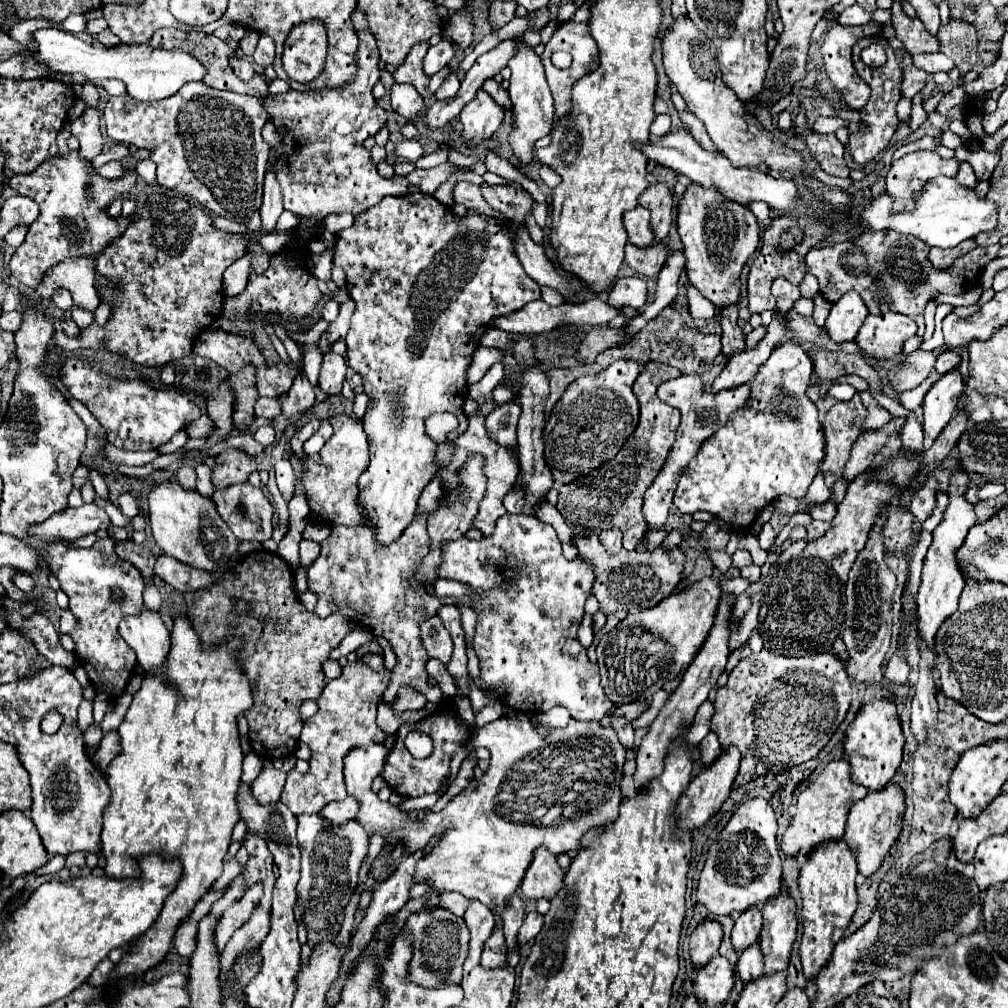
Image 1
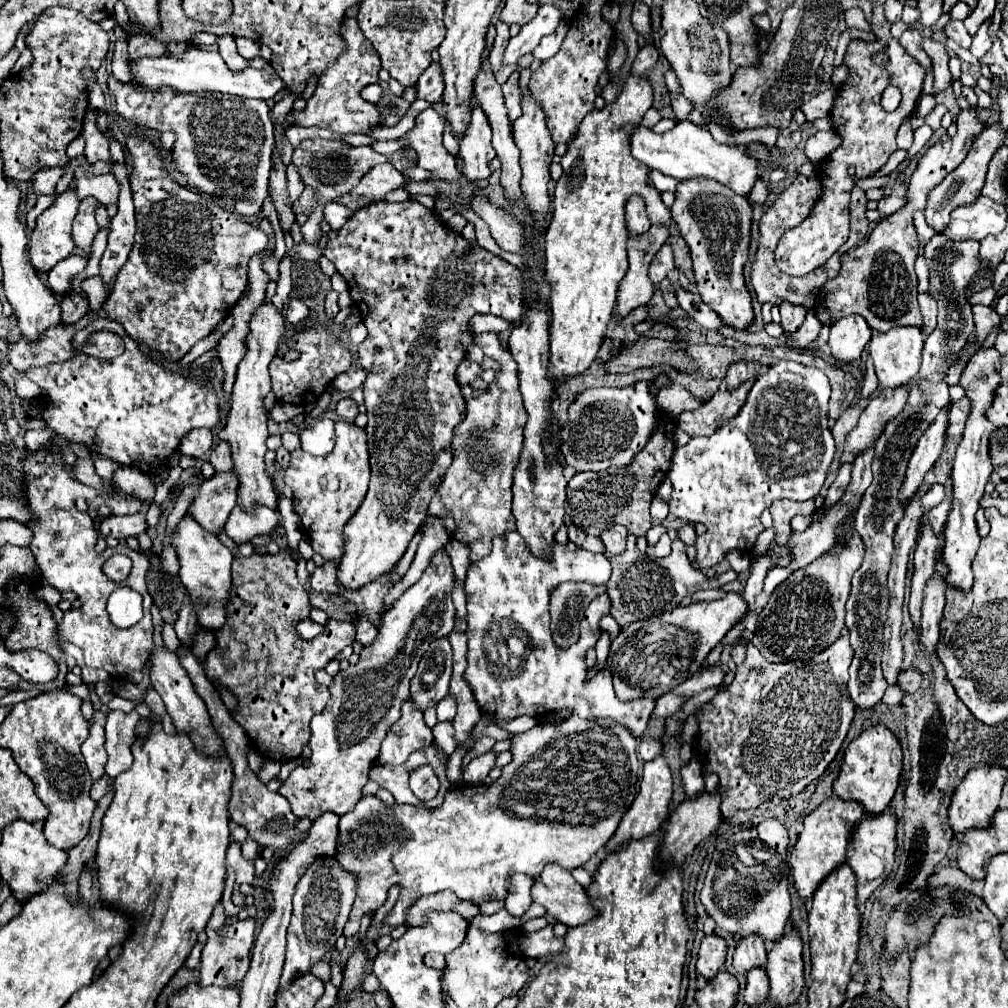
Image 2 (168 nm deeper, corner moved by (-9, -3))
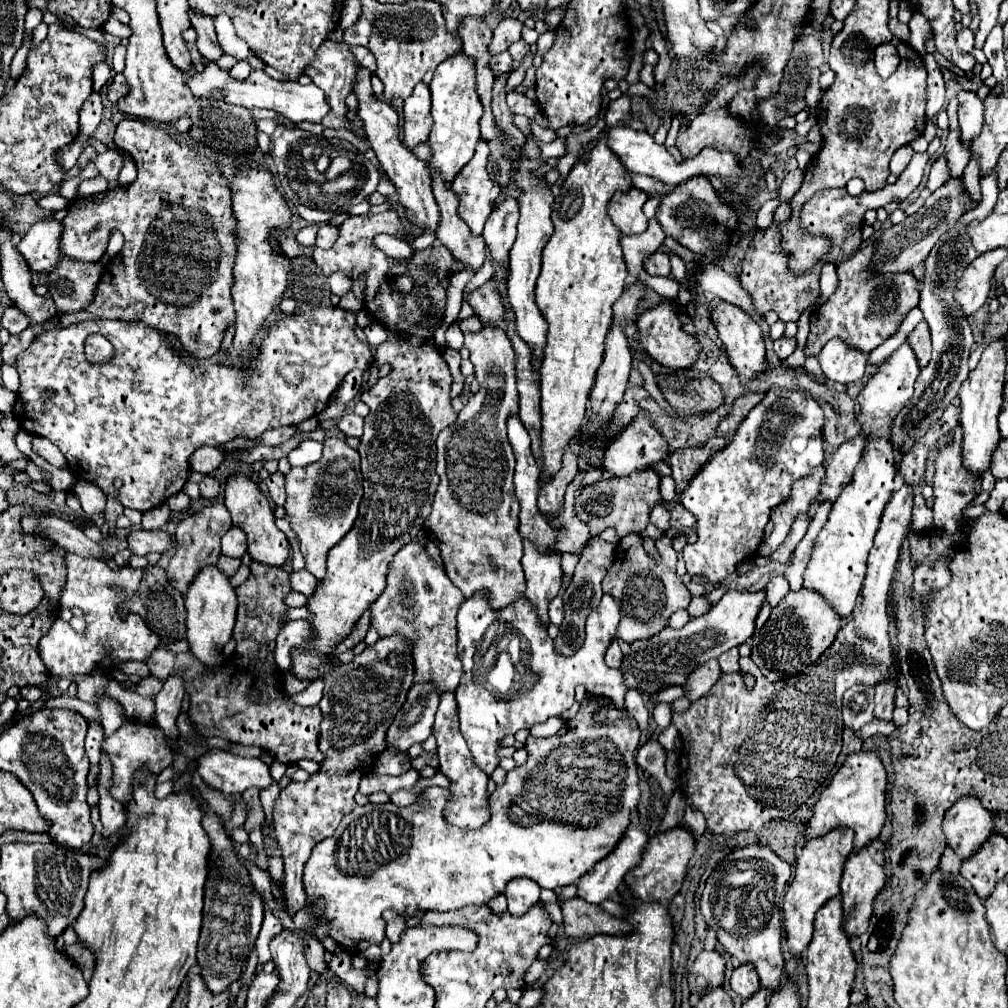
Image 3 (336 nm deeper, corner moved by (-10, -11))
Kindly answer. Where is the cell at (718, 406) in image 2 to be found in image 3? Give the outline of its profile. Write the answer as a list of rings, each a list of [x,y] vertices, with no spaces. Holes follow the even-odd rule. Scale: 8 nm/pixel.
[[[712,436],[706,446],[702,448],[684,448],[678,450],[670,456],[670,468],[672,468],[672,478],[676,482],[676,496],[688,488],[688,482],[704,468],[704,464],[724,446],[724,438]]]

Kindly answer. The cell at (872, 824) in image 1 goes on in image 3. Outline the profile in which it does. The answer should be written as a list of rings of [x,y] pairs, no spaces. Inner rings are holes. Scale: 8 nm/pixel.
[[[874,840],[866,848],[856,850],[848,856],[848,862],[844,866],[844,874],[840,880],[840,896],[842,896],[842,910],[844,910],[844,932],[848,938],[862,936],[868,928],[872,904],[876,894],[884,888],[886,874],[884,874],[884,844]]]

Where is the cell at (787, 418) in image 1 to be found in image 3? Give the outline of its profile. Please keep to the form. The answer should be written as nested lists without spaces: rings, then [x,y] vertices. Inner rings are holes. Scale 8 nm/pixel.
[[[772,388],[740,424],[736,438],[714,454],[704,470],[692,478],[688,490],[680,496],[680,504],[698,520],[698,542],[682,550],[690,576],[706,576],[718,584],[734,574],[740,562],[756,554],[770,512],[788,500],[792,482],[804,478],[824,462],[820,438],[822,416],[824,412],[808,394]]]

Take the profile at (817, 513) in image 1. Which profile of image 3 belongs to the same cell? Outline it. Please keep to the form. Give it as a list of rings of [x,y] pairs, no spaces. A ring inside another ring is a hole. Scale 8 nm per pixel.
[[[776,576],[768,582],[766,592],[768,592],[768,604],[774,608],[776,602],[780,602],[788,594],[788,582],[784,580],[784,576]]]

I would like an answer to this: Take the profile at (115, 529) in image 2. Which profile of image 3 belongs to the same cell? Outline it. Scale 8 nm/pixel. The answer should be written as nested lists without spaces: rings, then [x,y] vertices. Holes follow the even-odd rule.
[[[136,530],[128,536],[128,548],[138,556],[146,556],[150,552],[164,554],[172,548],[172,538],[166,530]]]

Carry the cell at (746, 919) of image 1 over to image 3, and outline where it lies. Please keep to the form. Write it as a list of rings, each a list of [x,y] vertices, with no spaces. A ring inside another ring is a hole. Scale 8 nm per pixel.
[[[748,964],[738,966],[738,968],[732,972],[730,988],[732,988],[740,998],[744,998],[744,1000],[750,998],[752,994],[756,994],[758,988],[760,988],[760,980],[756,978],[756,972],[752,970],[752,966],[748,966]]]

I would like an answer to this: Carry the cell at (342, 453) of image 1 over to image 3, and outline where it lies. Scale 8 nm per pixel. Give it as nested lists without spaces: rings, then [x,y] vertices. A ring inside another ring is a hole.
[[[326,438],[324,454],[320,462],[308,464],[302,468],[292,468],[286,474],[286,520],[290,522],[290,528],[296,534],[296,540],[300,544],[300,552],[306,562],[306,570],[316,578],[324,578],[324,560],[330,548],[334,548],[352,528],[354,520],[358,518],[358,504],[362,500],[362,472],[360,472],[360,456],[354,448],[346,444],[344,438]]]

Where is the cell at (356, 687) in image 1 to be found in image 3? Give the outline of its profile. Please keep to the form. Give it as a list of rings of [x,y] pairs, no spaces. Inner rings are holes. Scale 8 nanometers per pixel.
[[[384,638],[378,640],[372,648],[366,648],[362,654],[354,656],[350,662],[352,668],[334,666],[324,676],[324,696],[320,700],[322,710],[322,732],[320,732],[320,750],[326,756],[326,760],[320,764],[320,770],[310,776],[308,782],[290,782],[288,788],[284,788],[276,800],[272,828],[278,840],[278,846],[284,856],[284,890],[288,900],[288,912],[294,916],[302,906],[306,906],[304,898],[304,886],[300,882],[304,862],[308,860],[308,854],[312,848],[322,842],[324,838],[332,836],[340,820],[354,810],[354,794],[358,792],[360,778],[368,772],[372,772],[372,762],[384,750],[384,730],[388,730],[388,722],[396,716],[396,710],[404,704],[404,698],[412,686],[412,658],[408,658],[408,644],[404,644],[402,638]]]

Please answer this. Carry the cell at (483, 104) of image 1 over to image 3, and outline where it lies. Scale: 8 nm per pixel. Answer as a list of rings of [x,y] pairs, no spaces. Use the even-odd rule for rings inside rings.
[[[480,140],[474,158],[460,170],[456,182],[452,182],[452,192],[458,194],[460,206],[458,216],[468,224],[472,236],[480,236],[486,218],[496,210],[496,198],[500,188],[488,178],[484,170],[488,162],[488,142]]]

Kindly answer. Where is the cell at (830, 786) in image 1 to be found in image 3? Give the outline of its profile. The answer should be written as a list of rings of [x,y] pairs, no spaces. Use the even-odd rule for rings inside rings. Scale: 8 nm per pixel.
[[[836,828],[822,838],[808,840],[800,858],[796,860],[794,880],[788,886],[784,904],[782,904],[782,924],[784,924],[784,932],[786,932],[786,942],[788,942],[790,952],[796,958],[800,958],[802,952],[806,950],[806,946],[810,944],[816,912],[840,892],[838,890],[840,878],[842,878],[844,862],[850,852],[852,852],[852,830]]]

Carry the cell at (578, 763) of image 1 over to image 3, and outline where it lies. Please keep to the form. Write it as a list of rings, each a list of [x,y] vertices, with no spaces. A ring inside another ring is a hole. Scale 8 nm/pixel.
[[[588,694],[588,706],[580,708],[576,718],[570,720],[566,726],[562,726],[558,730],[558,734],[554,734],[550,738],[534,738],[534,736],[528,738],[528,742],[526,742],[526,750],[528,750],[526,764],[520,766],[520,768],[510,770],[508,776],[506,776],[506,782],[492,792],[492,796],[490,796],[490,812],[492,812],[492,816],[490,816],[490,820],[484,826],[480,826],[476,830],[460,830],[460,828],[448,826],[444,822],[442,812],[444,812],[444,804],[448,800],[448,790],[446,788],[436,788],[436,786],[426,788],[424,794],[422,794],[422,800],[418,804],[414,804],[414,806],[408,806],[408,808],[398,808],[392,802],[356,806],[350,814],[346,814],[342,818],[342,822],[336,828],[334,836],[326,838],[324,842],[314,846],[312,856],[306,862],[304,876],[302,876],[304,890],[306,890],[306,900],[308,900],[310,906],[316,906],[316,902],[322,900],[322,912],[324,912],[324,916],[328,918],[328,922],[332,926],[332,932],[330,932],[332,938],[340,946],[352,950],[352,946],[356,946],[356,944],[370,946],[370,944],[380,944],[384,940],[384,936],[386,936],[384,934],[386,932],[386,920],[382,918],[384,910],[394,910],[396,914],[400,914],[404,918],[410,918],[418,910],[440,910],[440,912],[444,912],[444,910],[464,908],[464,906],[470,906],[470,904],[482,906],[482,904],[488,904],[494,896],[502,894],[504,886],[508,884],[508,880],[518,878],[518,876],[530,878],[536,884],[540,884],[542,888],[550,888],[550,890],[556,890],[556,888],[562,888],[562,886],[568,886],[568,884],[576,884],[596,862],[606,858],[618,846],[618,842],[622,840],[624,832],[630,826],[630,814],[638,808],[640,788],[638,788],[638,766],[636,766],[636,758],[634,758],[636,750],[638,750],[638,744],[640,744],[640,728],[638,728],[636,720],[626,716],[626,712],[622,712],[620,708],[616,708],[610,698],[600,698],[600,696]],[[600,708],[608,710],[606,712],[606,722],[596,722],[592,718]]]

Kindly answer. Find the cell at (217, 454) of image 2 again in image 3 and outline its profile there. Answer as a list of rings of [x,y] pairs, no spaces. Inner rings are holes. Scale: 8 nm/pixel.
[[[204,476],[200,482],[200,496],[202,498],[214,498],[220,492],[220,482],[214,476]]]

